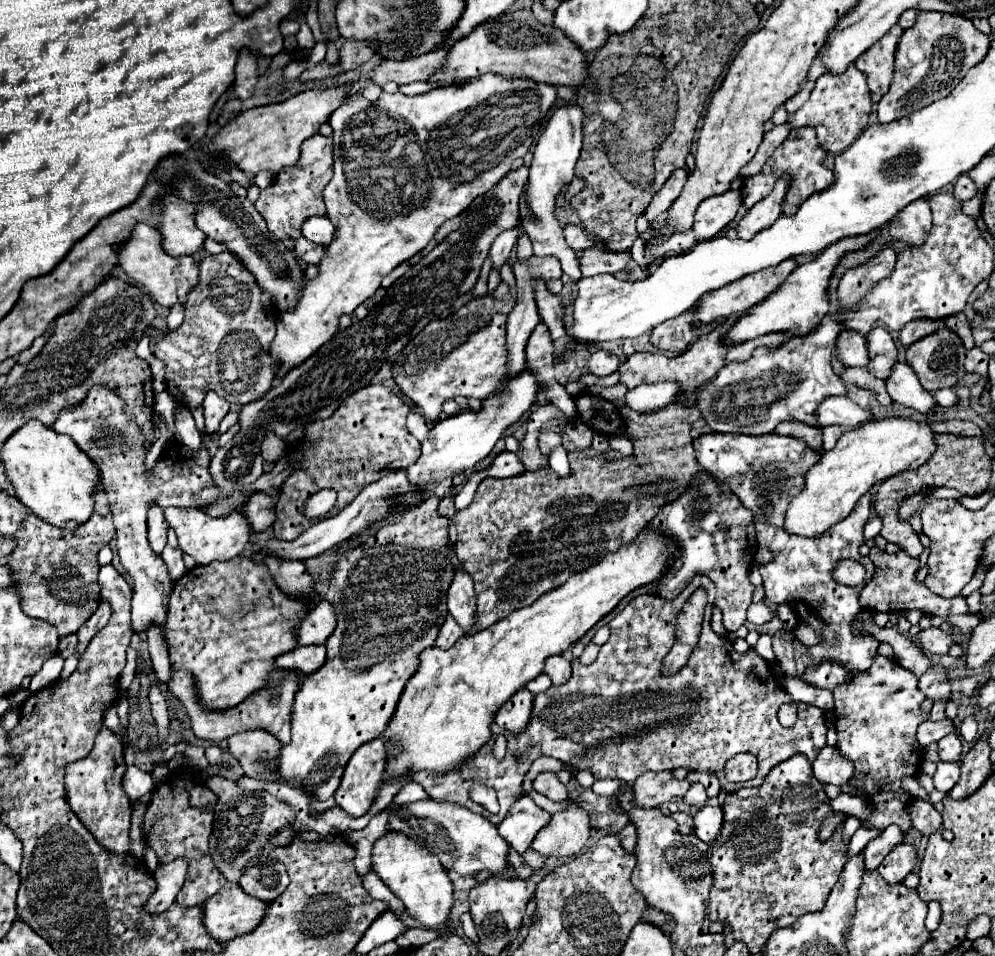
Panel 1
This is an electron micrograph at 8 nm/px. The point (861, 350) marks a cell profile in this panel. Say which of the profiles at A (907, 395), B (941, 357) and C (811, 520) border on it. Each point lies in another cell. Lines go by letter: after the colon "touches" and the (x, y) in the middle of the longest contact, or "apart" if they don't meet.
A: apart
B: apart
C: apart

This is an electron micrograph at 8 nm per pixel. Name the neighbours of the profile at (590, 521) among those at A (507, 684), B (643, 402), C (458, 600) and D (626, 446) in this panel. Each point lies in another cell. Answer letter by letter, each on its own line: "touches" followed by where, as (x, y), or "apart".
A: touches (558, 586)
B: touches (652, 410)
C: touches (474, 599)
D: touches (633, 450)

